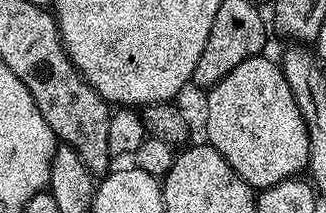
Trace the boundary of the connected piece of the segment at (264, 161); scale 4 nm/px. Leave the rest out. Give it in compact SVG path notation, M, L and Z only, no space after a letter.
M266 56L243 60L223 80L208 87L205 134L215 149L239 172L242 180L260 192L288 178L298 177L309 165L307 124L280 65Z

